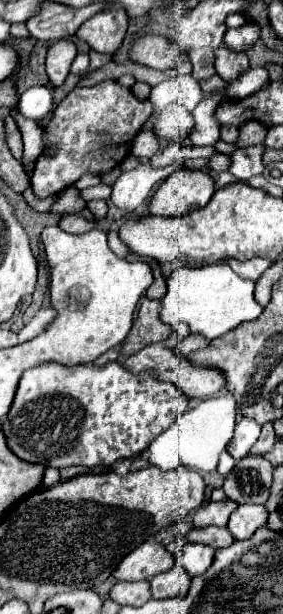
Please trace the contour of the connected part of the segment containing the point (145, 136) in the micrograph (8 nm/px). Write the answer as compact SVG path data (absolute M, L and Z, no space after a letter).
M143 130L143 132L137 134L131 152L133 152L135 156L139 156L139 158L151 158L151 156L157 152L157 148L159 148L159 146L157 146L155 136L153 136L149 130Z

